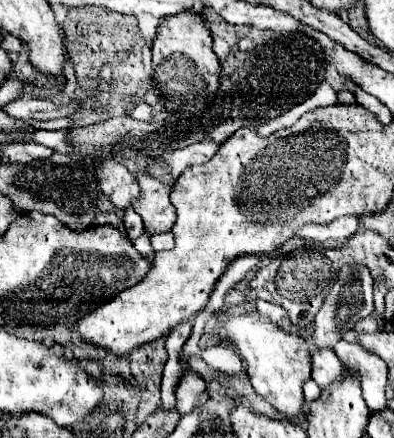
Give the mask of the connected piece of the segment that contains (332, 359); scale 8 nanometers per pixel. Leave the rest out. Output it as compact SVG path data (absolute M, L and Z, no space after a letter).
M310 348L310 364L312 364L312 380L324 388L342 372L342 362L334 354L332 348Z

